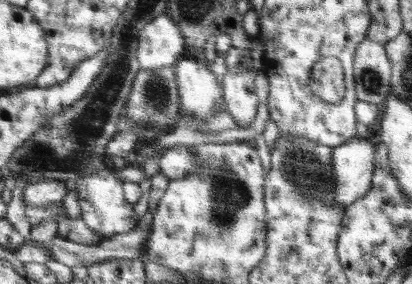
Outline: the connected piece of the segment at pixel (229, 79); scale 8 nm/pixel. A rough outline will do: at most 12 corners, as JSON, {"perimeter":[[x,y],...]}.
{"perimeter":[[255,73],[223,79],[226,111],[244,129],[259,103]]}

